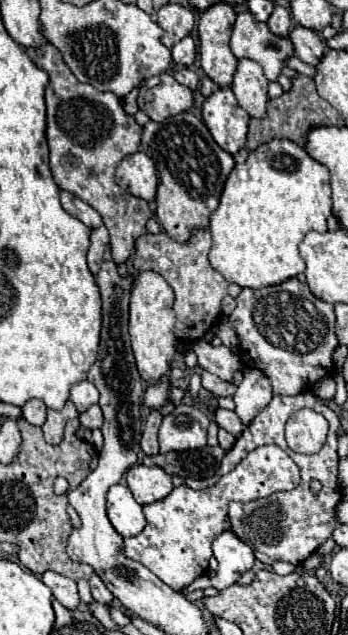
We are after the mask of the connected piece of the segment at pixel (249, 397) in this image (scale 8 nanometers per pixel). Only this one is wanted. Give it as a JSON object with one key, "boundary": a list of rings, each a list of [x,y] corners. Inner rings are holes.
{"boundary":[[[255,367],[243,369],[243,381],[237,387],[233,401],[235,401],[235,413],[239,419],[249,425],[255,418],[255,415],[269,405],[273,393],[271,393],[271,381],[269,377]]]}

